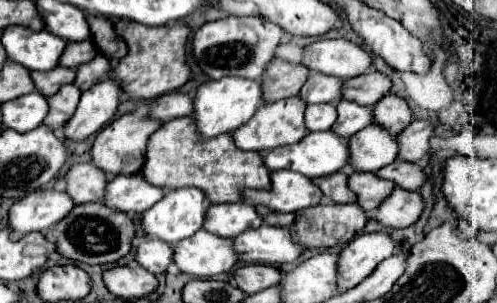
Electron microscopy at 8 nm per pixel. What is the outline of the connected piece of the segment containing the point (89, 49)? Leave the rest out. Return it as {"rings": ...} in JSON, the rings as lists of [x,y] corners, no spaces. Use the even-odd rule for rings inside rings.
{"rings":[[[83,40],[83,42],[69,42],[61,60],[59,60],[59,66],[67,66],[67,68],[79,68],[81,64],[87,64],[91,62],[91,58],[95,58],[97,50],[95,50],[95,44],[89,40]]]}

